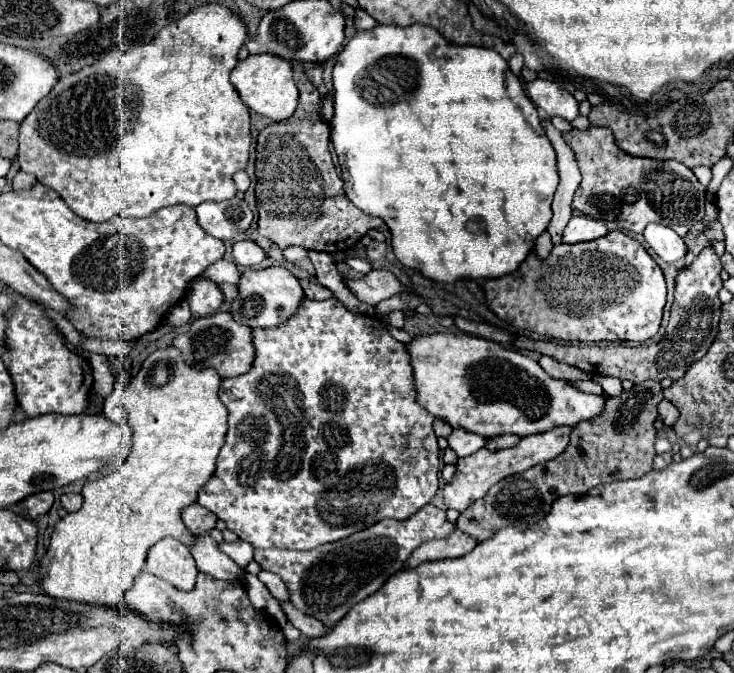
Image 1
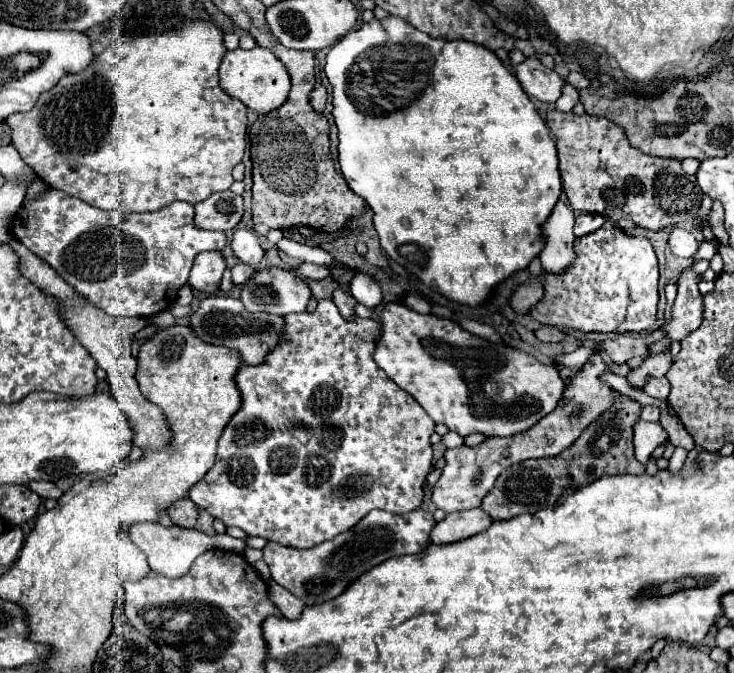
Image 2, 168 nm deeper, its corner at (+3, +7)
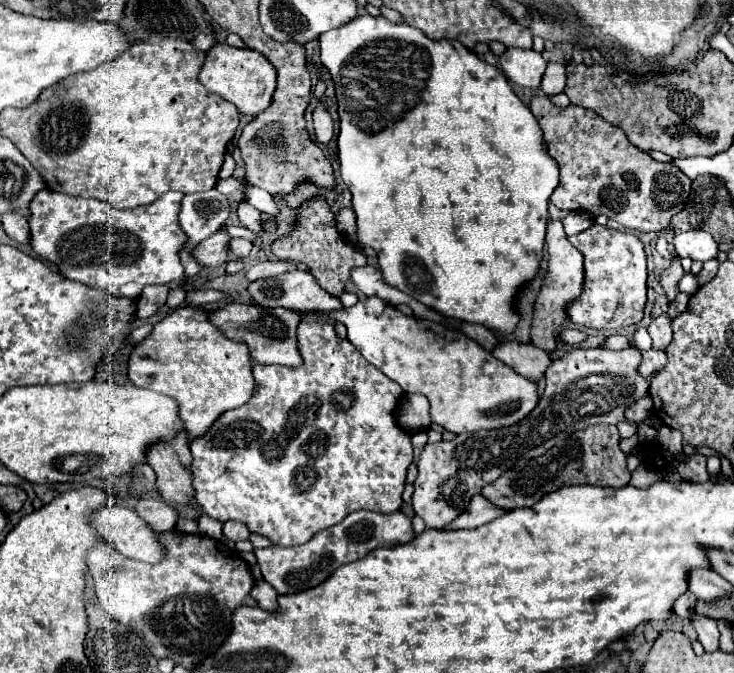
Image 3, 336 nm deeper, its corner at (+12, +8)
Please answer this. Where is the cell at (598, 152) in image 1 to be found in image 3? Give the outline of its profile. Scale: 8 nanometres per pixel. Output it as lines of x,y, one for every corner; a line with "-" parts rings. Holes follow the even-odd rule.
536,94
530,110
544,132
550,156
560,166
560,184
550,196
556,208
568,212
582,210
592,216
604,214
638,232
660,232
668,228
672,216
684,208
692,180
674,164
656,162
650,154
632,146
624,130
608,124
596,112
574,104
560,108
546,94

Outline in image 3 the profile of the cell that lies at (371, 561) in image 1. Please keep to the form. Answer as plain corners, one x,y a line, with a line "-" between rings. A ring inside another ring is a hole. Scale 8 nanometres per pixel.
358,510
358,512
352,512
348,518
344,518
342,524
336,524
324,532
318,532
310,542
302,546
294,546
294,548
268,546
262,550
254,550
254,554
264,580
278,594
284,596
284,594
316,588
316,584
322,584
330,576
330,572
334,572
340,564
360,560
376,548
392,548
400,544
410,544
414,538
416,538
416,532
412,528
412,520
402,510
396,510
390,514

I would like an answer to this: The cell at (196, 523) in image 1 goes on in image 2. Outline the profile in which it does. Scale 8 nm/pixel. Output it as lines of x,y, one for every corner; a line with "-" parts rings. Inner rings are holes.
179,499
167,507
167,515
171,517
171,523
177,527
195,527
197,521
197,505
193,505
191,499

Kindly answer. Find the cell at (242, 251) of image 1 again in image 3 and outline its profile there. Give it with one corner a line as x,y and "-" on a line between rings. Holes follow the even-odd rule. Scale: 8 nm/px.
234,238
230,240
230,250
238,256
238,258
246,258
252,250
252,242
250,240
244,240
244,238

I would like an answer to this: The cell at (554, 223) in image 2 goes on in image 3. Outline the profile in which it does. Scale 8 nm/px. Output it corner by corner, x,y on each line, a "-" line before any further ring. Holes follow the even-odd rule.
550,220
548,222
548,232
546,232
546,250
548,250
548,270
544,274
540,292
534,302
534,320
532,320
532,344
538,348
544,348
552,352
556,348
556,334
560,324
566,322
566,304
572,302
580,292
582,292
582,282
584,282
584,266
582,266
582,254
568,242
568,236
562,228
560,220

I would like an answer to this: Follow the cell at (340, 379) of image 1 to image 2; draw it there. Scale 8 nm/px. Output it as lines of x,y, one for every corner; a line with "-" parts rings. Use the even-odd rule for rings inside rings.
321,299
313,313
307,313
307,311
291,313
285,317
285,323
287,323
285,335
281,343
273,349
273,353
267,355
265,363
255,367
243,365
239,369
235,381
239,385
239,391
243,393
243,405
231,417
231,421
227,423
219,439
215,465
205,473
201,481
197,481
191,487
189,491
191,501
197,507
207,509
215,519
223,521
227,527
241,527
247,535
265,537
269,541
275,541
287,547
297,547
297,549
309,549
327,539
333,539
335,535
351,529
373,509
383,509
389,513
409,513
417,509
423,499
425,477
431,471
431,463
433,463
433,449
431,449
429,435
433,433
435,423
425,413
425,409
417,401
413,401
413,397
407,391
393,385
393,381
389,381
389,377
373,361
373,333
377,333
377,321
359,319
359,317
355,317
353,321
345,321
331,299

